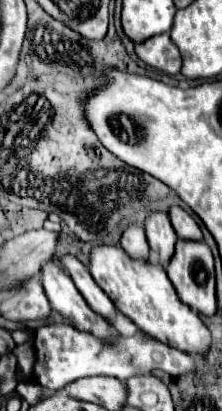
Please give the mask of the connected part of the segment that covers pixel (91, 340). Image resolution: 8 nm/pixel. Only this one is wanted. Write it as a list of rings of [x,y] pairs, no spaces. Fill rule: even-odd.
[[[116,310],[113,316],[113,326],[119,333],[119,339],[115,343],[103,343],[95,339],[93,335],[73,331],[71,325],[49,325],[41,327],[35,333],[35,365],[33,365],[33,379],[47,387],[49,391],[61,391],[69,383],[81,379],[81,377],[115,377],[121,381],[127,381],[131,375],[145,375],[153,369],[161,369],[173,377],[195,373],[195,359],[175,347],[169,347],[165,343],[159,343],[155,339],[143,341],[139,328],[120,311]]]

